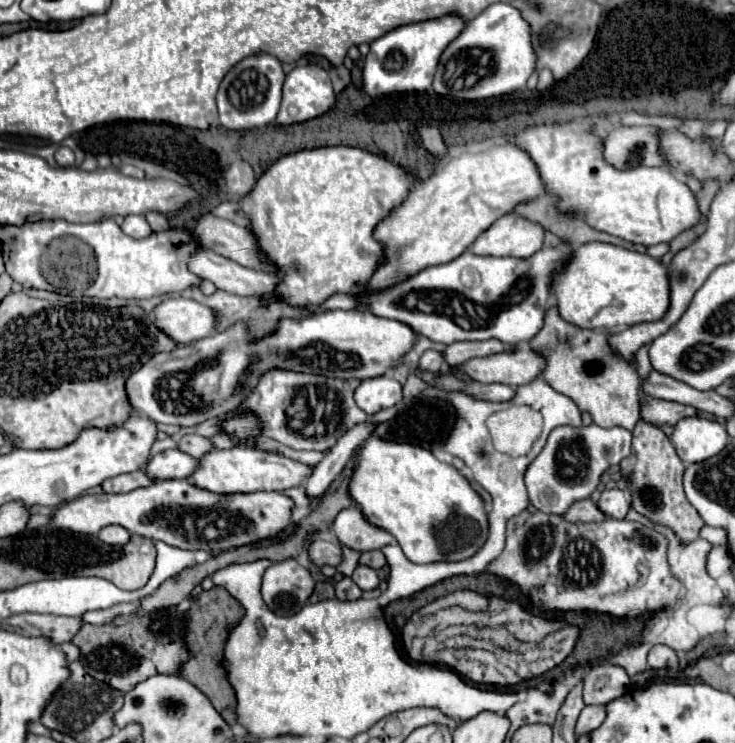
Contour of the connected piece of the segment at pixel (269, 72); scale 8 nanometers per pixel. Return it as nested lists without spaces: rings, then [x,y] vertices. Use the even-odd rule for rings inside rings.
[[[255,53],[239,61],[223,77],[217,91],[221,125],[227,129],[257,129],[271,125],[281,105],[283,81],[285,81],[285,73],[281,69],[281,61],[269,53]]]

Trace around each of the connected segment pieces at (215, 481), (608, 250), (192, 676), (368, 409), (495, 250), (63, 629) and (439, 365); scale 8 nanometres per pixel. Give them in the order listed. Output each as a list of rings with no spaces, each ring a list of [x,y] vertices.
[[[233,447],[233,449],[215,449],[209,455],[201,457],[201,471],[191,475],[191,481],[197,487],[205,487],[213,493],[253,493],[253,491],[283,491],[291,487],[301,487],[305,479],[313,473],[313,467],[289,459],[279,453],[249,449],[249,447]]]
[[[585,243],[577,247],[573,263],[553,283],[559,315],[579,327],[617,329],[659,321],[669,309],[669,269],[661,259],[609,243]]]
[[[213,587],[211,591],[199,595],[199,603],[193,601],[189,615],[191,615],[191,619],[189,619],[189,651],[193,651],[193,659],[189,659],[189,663],[185,663],[181,675],[211,699],[213,707],[221,713],[221,717],[229,723],[229,727],[237,727],[237,713],[235,713],[237,699],[235,699],[235,691],[233,691],[233,687],[227,679],[225,667],[223,667],[223,651],[225,651],[225,643],[227,643],[231,629],[235,625],[239,625],[239,621],[245,615],[245,609],[235,597],[229,595],[227,589]]]
[[[389,375],[365,379],[355,391],[355,403],[367,415],[373,415],[387,407],[395,407],[401,403],[401,399],[403,399],[403,387]]]
[[[509,213],[481,233],[469,251],[475,255],[527,259],[543,247],[543,237],[545,229],[539,223]]]
[[[21,613],[9,617],[9,625],[21,627],[27,635],[49,635],[53,643],[65,643],[75,637],[81,629],[81,617],[59,617],[59,615],[39,615],[39,613]]]
[[[433,349],[425,351],[421,361],[419,361],[419,367],[429,367],[429,371],[441,371],[441,369],[445,369],[445,365],[447,365],[445,363],[445,353],[443,351],[433,351]]]

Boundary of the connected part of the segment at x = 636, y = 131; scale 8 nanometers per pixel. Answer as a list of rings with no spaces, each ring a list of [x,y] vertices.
[[[619,127],[613,129],[605,141],[603,147],[603,159],[613,165],[615,169],[631,169],[631,167],[659,167],[663,165],[663,157],[659,153],[659,143],[657,143],[657,127]]]

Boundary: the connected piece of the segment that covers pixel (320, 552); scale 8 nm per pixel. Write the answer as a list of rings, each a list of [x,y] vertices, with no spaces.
[[[317,539],[317,543],[313,543],[313,547],[309,547],[309,559],[317,567],[323,567],[323,565],[337,567],[343,561],[343,549],[339,543]]]

